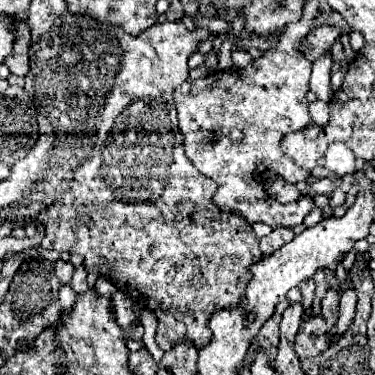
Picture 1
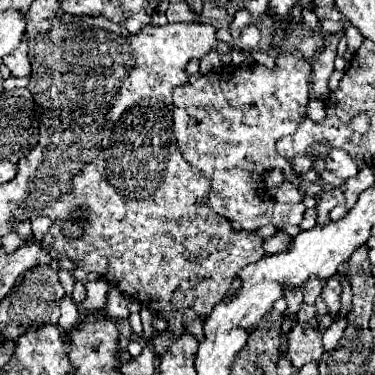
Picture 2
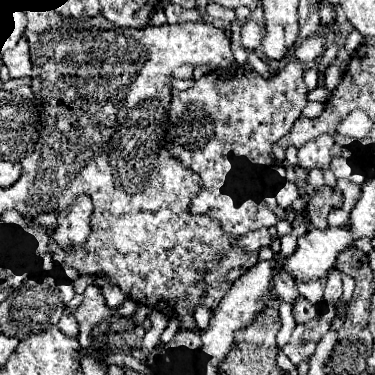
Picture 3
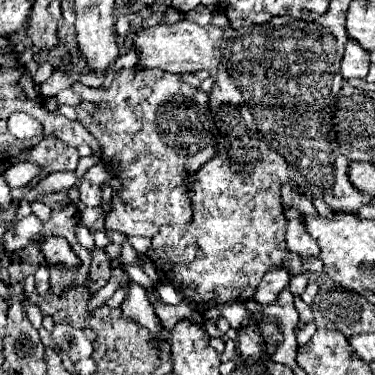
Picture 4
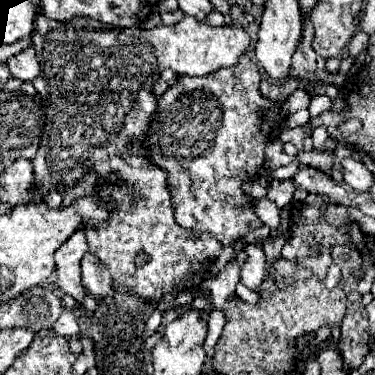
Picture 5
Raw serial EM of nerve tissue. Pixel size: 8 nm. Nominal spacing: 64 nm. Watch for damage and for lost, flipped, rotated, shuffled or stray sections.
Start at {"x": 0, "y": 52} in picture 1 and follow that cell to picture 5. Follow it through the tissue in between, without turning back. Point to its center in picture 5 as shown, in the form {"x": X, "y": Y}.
{"x": 12, "y": 22}

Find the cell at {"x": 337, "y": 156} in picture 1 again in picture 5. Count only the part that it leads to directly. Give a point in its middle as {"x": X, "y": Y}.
{"x": 357, "y": 175}

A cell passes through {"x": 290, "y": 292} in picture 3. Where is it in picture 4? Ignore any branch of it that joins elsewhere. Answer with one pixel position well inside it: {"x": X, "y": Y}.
{"x": 98, "y": 272}

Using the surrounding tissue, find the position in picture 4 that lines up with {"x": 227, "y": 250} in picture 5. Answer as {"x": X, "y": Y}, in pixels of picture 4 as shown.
{"x": 147, "y": 250}

